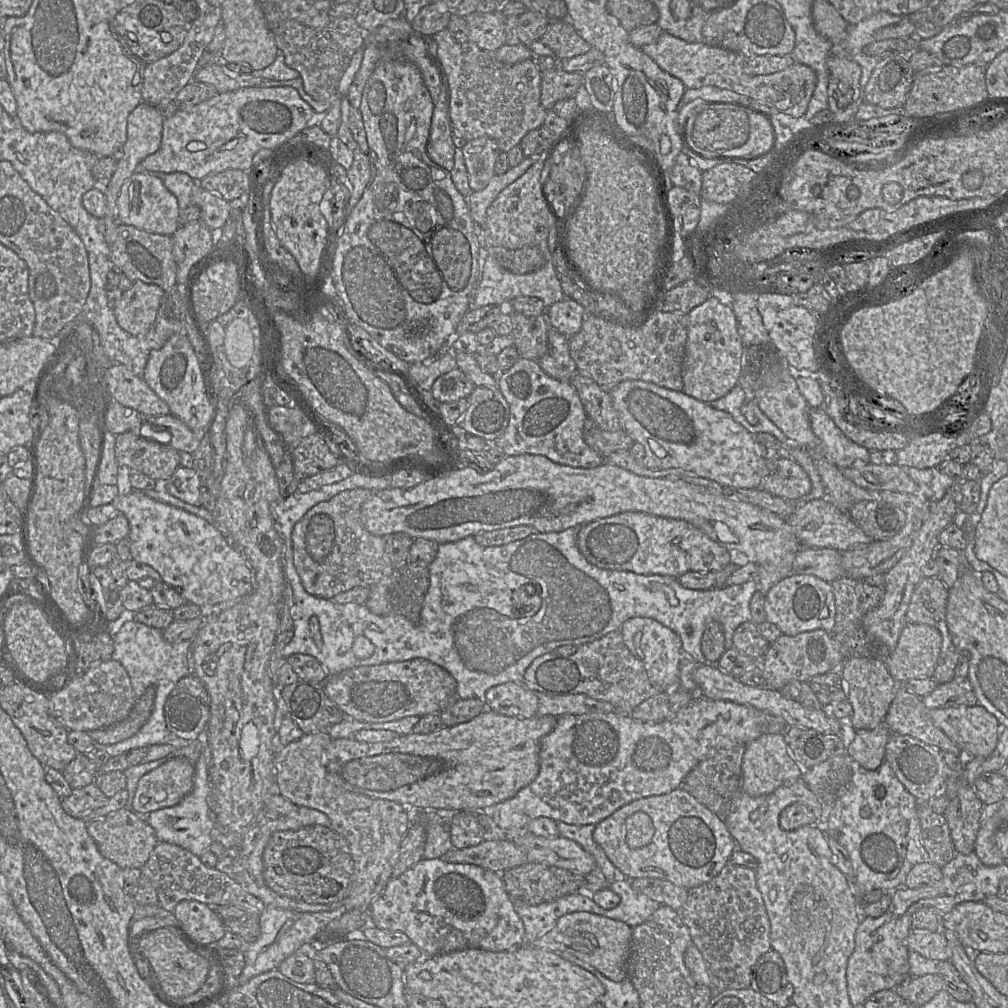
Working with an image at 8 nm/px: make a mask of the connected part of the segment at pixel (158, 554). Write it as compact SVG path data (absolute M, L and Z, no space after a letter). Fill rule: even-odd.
M134 490L127 495L118 495L111 503L117 510L119 510L129 522L129 535L128 540L130 542L130 552L132 559L151 566L155 569L161 576L161 580L168 584L169 586L177 589L181 595L184 597L187 603L196 604L202 607L204 610L217 610L218 607L224 607L230 602L238 600L242 597L247 596L253 590L253 570L250 567L246 557L239 550L234 549L228 544L223 535L218 531L216 527L207 522L205 519L189 513L181 508L172 506L170 504L162 503L148 497L144 492L139 490Z

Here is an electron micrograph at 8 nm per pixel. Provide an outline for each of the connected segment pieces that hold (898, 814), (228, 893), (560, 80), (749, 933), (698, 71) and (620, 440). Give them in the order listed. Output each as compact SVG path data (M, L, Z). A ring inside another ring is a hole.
M886 761L873 771L853 763L850 781L841 796L833 804L821 803L822 814L816 825L847 850L853 866L852 886L858 899L875 889L882 889L887 893L896 891L904 886L907 874L915 865L929 861L922 843L917 804L918 800L907 791Z
M158 842L141 871L141 876L156 890L158 904L170 912L183 900L195 900L211 907L236 906L257 915L266 908L260 899L243 890L226 873L206 867L197 856L175 844Z
M559 67L541 73L540 103L545 110L552 110L556 102L574 95L584 85L584 73L565 72Z
M728 863L713 879L689 889L687 900L677 913L688 927L692 943L701 952L710 971L721 981L722 988L751 987L752 967L763 954L771 949L770 921L757 887L755 871Z
M663 32L655 42L644 45L640 49L662 70L681 80L686 88L697 89L711 85L721 89L731 90L761 103L773 106L779 111L794 118L800 118L805 115L817 83L815 71L798 62L776 73L768 75L750 75L746 73L746 62L748 58L744 55L721 47L711 46L705 42L689 43L667 32Z
M587 417L583 427L586 444L602 457L619 450L629 450L633 440L622 429L617 432L602 430L591 418Z

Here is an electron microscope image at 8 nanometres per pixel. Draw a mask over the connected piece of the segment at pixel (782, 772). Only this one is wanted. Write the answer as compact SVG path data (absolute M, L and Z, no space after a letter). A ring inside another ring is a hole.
M765 734L745 746L740 787L752 797L768 795L782 785L802 779L803 770L788 749L784 734Z

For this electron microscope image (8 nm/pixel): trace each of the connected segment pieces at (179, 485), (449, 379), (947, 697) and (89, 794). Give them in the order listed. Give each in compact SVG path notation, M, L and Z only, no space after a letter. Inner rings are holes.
M182 466L163 482L163 488L169 494L197 507L201 506L200 486L201 481L194 469Z
M458 367L439 376L432 385L432 395L439 402L454 402L467 398L474 390L471 379Z
M954 678L921 698L927 709L947 708L959 705L975 706L978 704L976 695L968 679Z
M91 783L72 790L70 795L61 799L61 805L68 815L82 819L87 813L105 806L109 799L95 783Z

